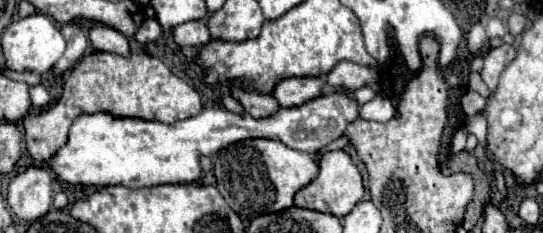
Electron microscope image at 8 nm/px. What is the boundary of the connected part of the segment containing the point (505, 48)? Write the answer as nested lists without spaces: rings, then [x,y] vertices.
[[[507,43],[491,49],[491,51],[485,55],[485,65],[483,65],[481,77],[483,77],[485,85],[489,87],[489,91],[495,91],[495,89],[497,89],[501,71],[503,71],[513,59],[515,59],[515,47],[513,47],[513,45],[507,45]]]

